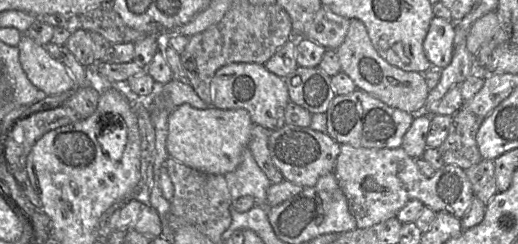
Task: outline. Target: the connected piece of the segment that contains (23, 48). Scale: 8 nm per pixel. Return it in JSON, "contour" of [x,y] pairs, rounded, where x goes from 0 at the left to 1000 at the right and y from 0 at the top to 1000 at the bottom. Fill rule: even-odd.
{"contour":[[[44,139],[33,193],[39,262],[54,324],[91,393],[147,361],[129,279],[104,242],[85,189]]]}

